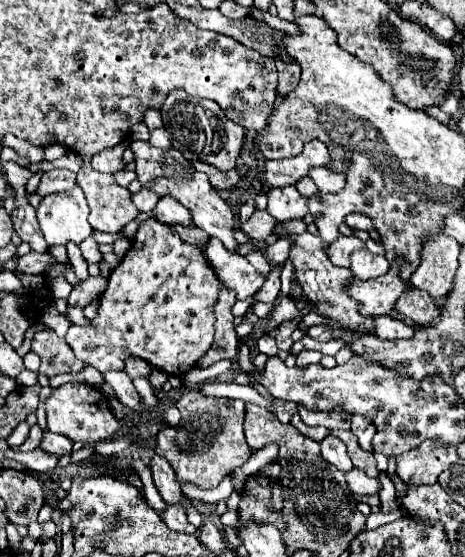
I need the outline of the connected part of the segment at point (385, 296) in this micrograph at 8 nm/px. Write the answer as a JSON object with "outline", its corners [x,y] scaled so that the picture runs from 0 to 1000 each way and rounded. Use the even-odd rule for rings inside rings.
{"outline":[[[852,470],[852,478],[843,478],[834,492],[817,499],[800,499],[787,506],[761,503],[744,517],[748,531],[770,542],[770,560],[778,567],[804,571],[804,567],[843,564],[843,549],[852,535],[860,535],[873,513],[869,506],[860,506],[860,499],[852,499],[852,492],[860,492],[860,470]]]}

